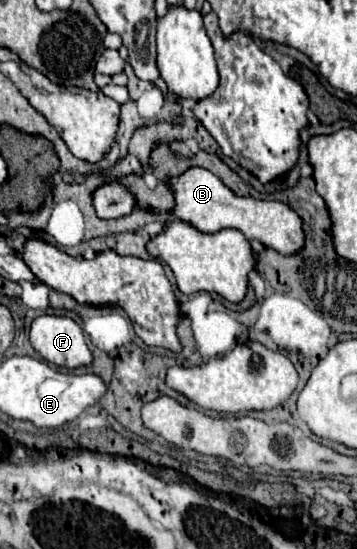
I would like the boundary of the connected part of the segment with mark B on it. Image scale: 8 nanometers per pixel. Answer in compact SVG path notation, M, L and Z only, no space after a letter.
M190 168L182 176L172 180L172 190L176 196L174 216L192 224L200 232L218 232L224 228L236 228L246 238L254 238L266 248L274 248L280 254L298 254L304 248L302 218L286 204L272 200L240 198L230 188L226 188L220 178L204 168Z

